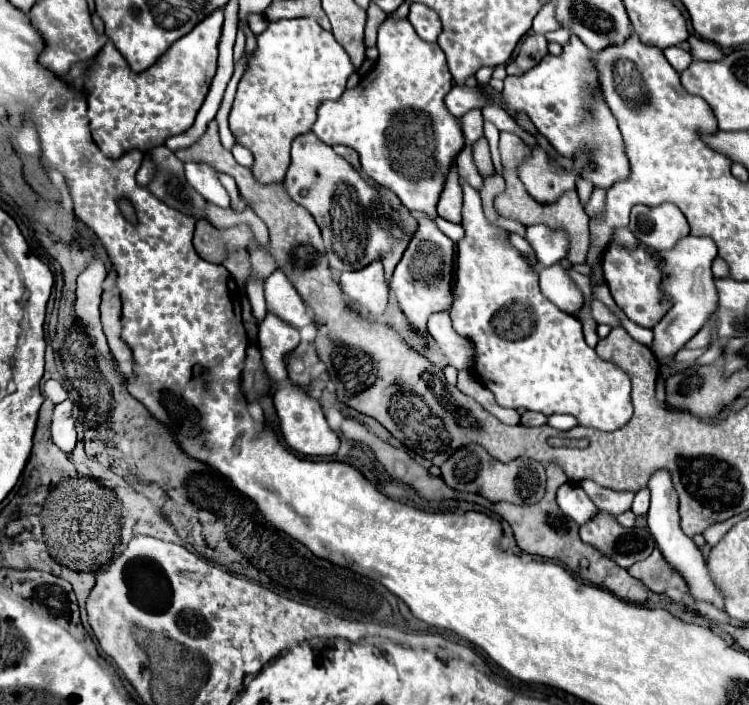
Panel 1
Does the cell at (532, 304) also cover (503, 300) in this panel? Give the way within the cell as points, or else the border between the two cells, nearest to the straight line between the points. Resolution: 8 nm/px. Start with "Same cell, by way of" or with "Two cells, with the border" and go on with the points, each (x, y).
Same cell, by way of (519, 294)

